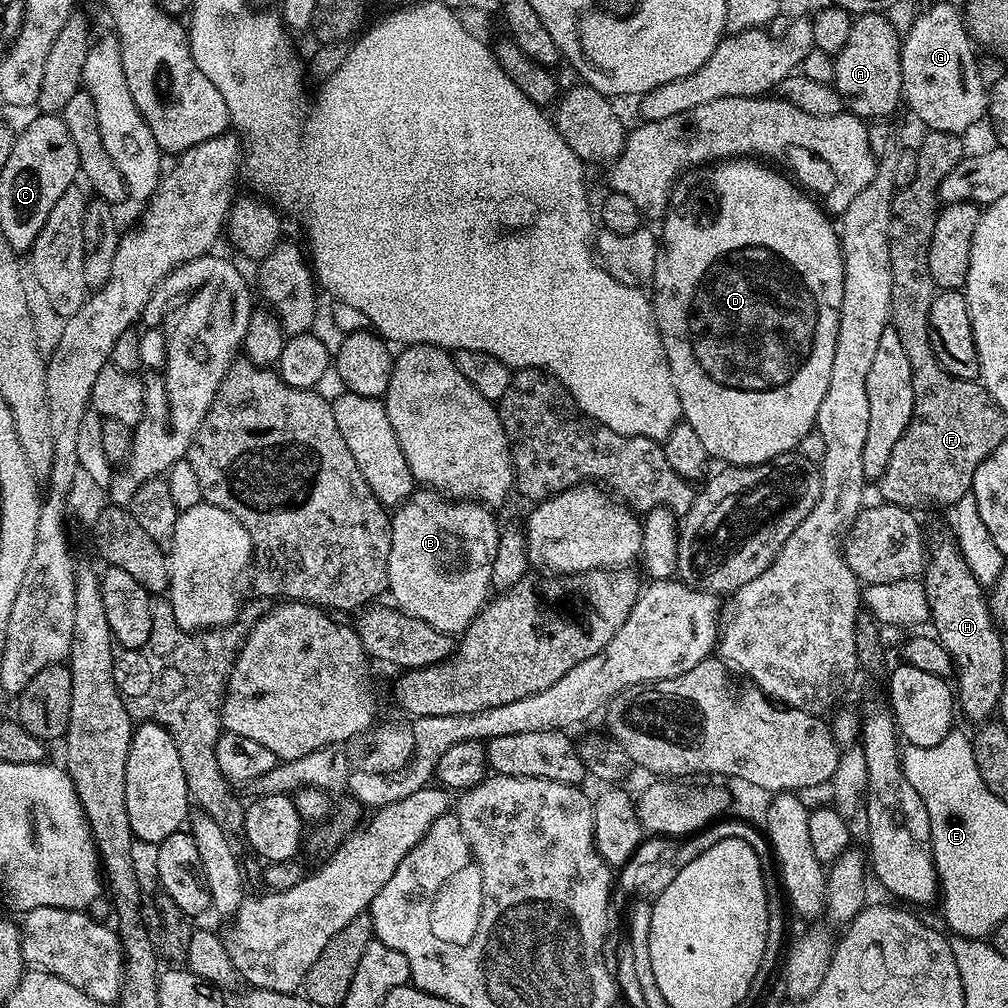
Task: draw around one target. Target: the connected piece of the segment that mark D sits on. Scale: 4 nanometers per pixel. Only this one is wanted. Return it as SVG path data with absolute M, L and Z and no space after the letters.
M756 158L721 160L689 170L672 190L672 199L662 220L662 255L657 259L656 273L652 276L656 294L651 297L651 301L674 386L678 390L683 419L694 426L709 457L716 459L717 456L724 460L720 462L725 465L765 464L776 456L799 449L802 438L815 429L818 406L822 406L822 398L826 398L826 386L830 386L830 366L834 366L834 346L838 342L844 281L840 238L833 221L831 224L828 220L831 220L829 213L811 195L806 194L799 184L789 179L783 171Z

